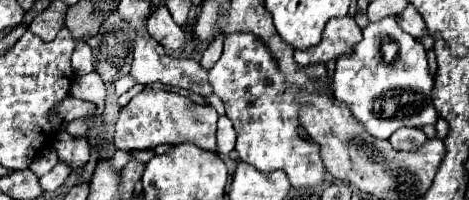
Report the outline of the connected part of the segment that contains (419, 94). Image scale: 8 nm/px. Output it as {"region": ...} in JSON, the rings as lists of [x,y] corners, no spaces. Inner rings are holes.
{"region":[[[386,17],[382,21],[370,23],[364,31],[364,37],[360,43],[352,47],[350,55],[342,55],[336,63],[336,73],[334,73],[334,95],[338,101],[348,105],[352,115],[378,139],[388,139],[396,129],[400,127],[422,127],[422,125],[434,125],[438,121],[438,113],[432,105],[430,91],[434,77],[428,71],[428,61],[426,61],[426,49],[408,33],[398,29],[396,17]],[[388,39],[398,43],[398,57],[394,63],[384,63],[382,59],[382,41]],[[388,91],[412,91],[404,93],[404,107],[396,107],[396,113],[392,117],[380,117],[378,115],[378,105],[376,101],[384,97]]]}

